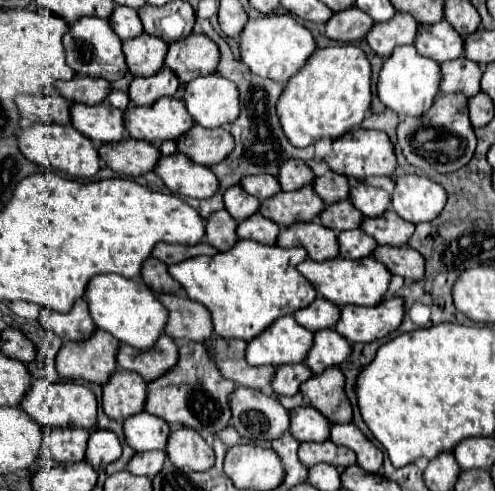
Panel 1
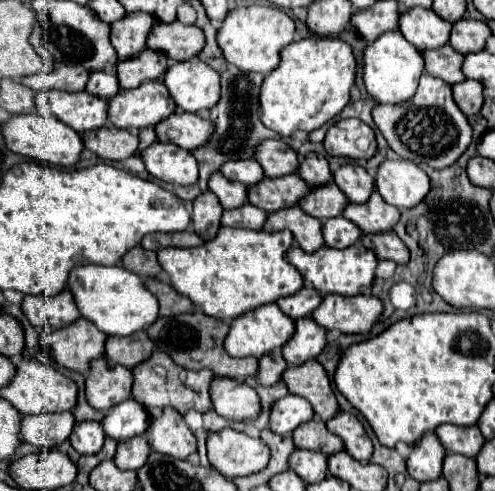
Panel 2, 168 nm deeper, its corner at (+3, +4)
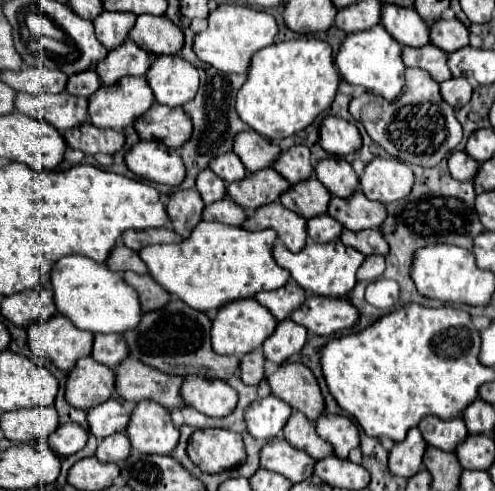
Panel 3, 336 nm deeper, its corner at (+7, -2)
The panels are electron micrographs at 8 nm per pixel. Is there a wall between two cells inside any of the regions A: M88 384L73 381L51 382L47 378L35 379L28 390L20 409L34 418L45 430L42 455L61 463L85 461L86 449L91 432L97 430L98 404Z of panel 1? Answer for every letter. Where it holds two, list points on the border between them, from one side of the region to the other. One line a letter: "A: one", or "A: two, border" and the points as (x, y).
A: two, border (45, 430), (50, 426), (79, 427), (90, 433)

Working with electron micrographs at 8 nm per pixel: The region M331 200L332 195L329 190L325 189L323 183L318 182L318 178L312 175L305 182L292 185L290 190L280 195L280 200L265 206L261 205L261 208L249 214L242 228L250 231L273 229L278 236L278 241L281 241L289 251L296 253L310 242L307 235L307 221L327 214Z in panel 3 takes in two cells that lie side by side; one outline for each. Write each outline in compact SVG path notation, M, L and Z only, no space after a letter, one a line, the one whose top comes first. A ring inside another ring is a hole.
M314 175L305 182L292 185L290 190L280 195L281 205L293 210L306 221L327 214L331 200L329 190Z
M280 200L265 206L261 205L261 208L248 215L242 228L250 231L273 229L278 241L293 253L301 251L310 242L305 218L282 206Z

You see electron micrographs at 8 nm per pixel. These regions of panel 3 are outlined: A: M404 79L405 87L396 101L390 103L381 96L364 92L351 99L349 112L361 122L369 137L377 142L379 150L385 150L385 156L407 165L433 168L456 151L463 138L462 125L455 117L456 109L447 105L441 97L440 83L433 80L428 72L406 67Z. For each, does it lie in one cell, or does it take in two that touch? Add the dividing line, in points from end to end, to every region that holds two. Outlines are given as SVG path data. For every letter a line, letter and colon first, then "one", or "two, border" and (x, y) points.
A: one

